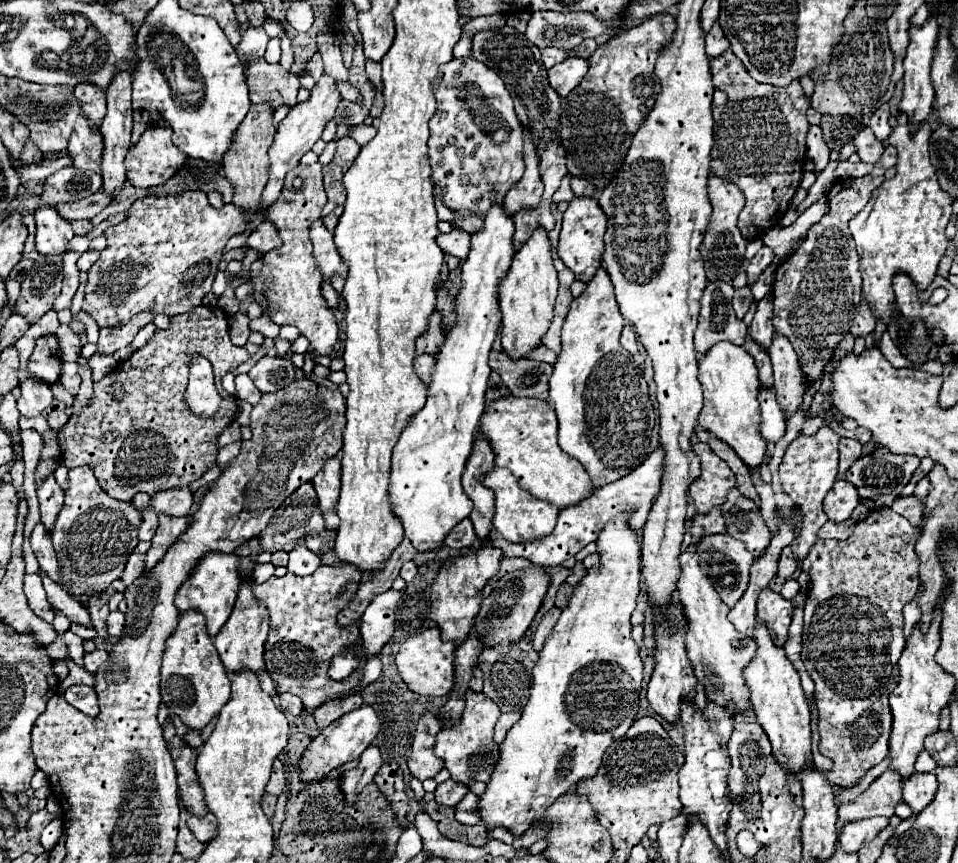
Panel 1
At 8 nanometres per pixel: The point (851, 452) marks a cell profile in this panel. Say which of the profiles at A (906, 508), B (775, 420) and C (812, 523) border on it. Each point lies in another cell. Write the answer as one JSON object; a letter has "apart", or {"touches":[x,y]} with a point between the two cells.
{"A":"apart","B":"apart","C":{"touches":[839,458]}}

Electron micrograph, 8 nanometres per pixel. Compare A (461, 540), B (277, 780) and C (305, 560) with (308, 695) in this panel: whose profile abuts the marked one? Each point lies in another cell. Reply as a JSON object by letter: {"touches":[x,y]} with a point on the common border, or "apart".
{"A":"apart","B":"apart","C":{"touches":[304,575]}}

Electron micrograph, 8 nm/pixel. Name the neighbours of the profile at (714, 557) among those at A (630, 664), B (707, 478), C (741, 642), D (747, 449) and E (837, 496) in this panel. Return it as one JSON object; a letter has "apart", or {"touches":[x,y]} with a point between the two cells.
{"A":"apart","B":"apart","C":{"touches":[709,578]},"D":"apart","E":"apart"}

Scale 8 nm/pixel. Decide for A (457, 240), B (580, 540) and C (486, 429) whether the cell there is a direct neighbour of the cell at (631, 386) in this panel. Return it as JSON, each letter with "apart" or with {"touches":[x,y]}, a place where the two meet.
{"A":"apart","B":{"touches":[625,474]},"C":{"touches":[567,452]}}

